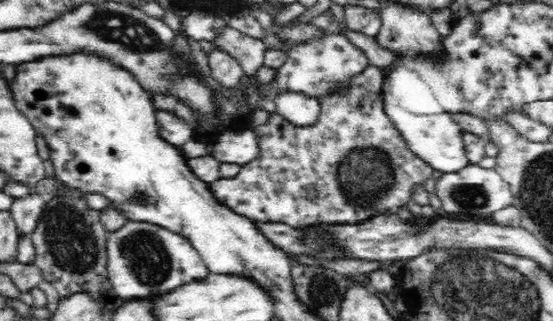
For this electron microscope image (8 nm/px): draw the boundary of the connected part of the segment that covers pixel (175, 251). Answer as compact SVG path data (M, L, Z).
M130 219L117 230L108 230L105 252L107 276L118 301L162 296L209 272L200 252L186 236L146 220Z

